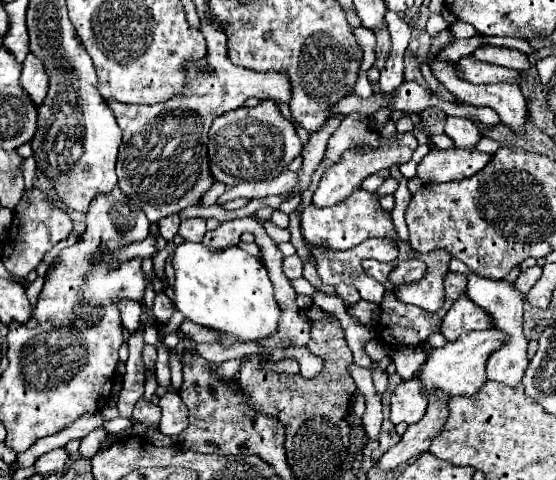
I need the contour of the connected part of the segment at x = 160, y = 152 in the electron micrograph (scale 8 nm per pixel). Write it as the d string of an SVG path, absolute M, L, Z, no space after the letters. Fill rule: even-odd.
M202 22L202 26L208 26L208 56L206 56L206 66L188 62L184 64L184 72L186 72L186 84L184 88L170 100L166 102L158 102L154 106L142 106L142 104L124 104L118 100L106 100L106 104L110 106L110 110L116 116L118 126L124 130L124 140L120 144L120 152L118 152L118 162L116 162L116 174L118 174L118 186L124 192L124 196L128 196L134 204L138 204L144 214L148 216L150 222L158 222L170 214L180 212L186 206L194 206L200 204L202 196L212 188L214 184L214 176L210 172L208 166L208 130L210 124L216 116L228 112L228 110L236 110L244 104L246 98L272 98L278 102L288 102L288 78L286 74L280 72L252 72L252 70L244 70L234 66L228 60L228 46L226 46L226 36L224 32L216 32L216 28L212 28L208 22Z

